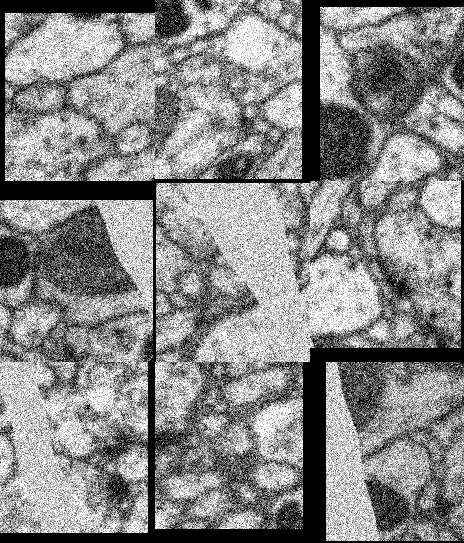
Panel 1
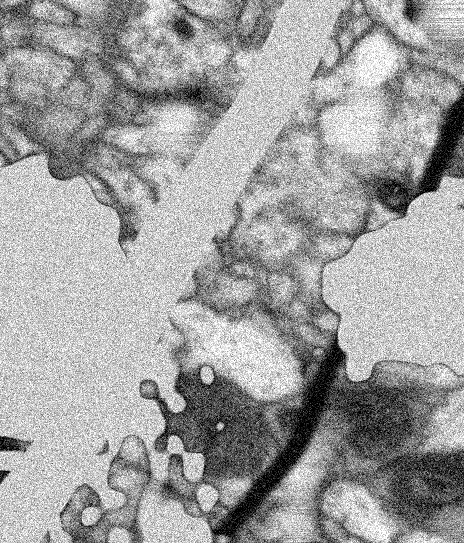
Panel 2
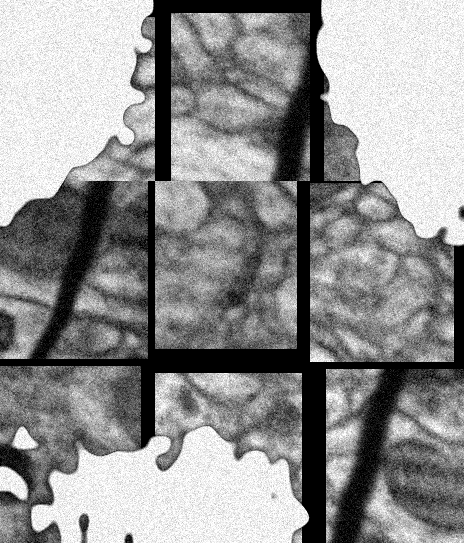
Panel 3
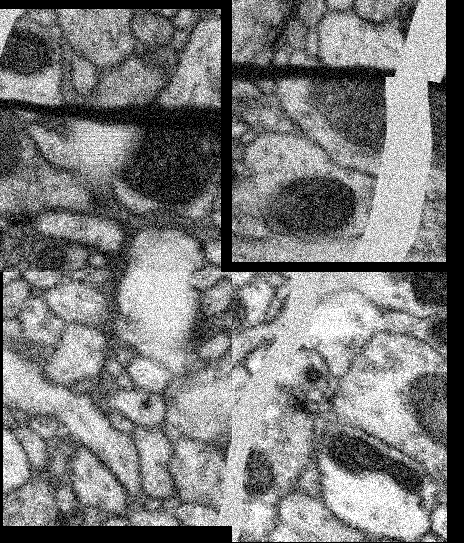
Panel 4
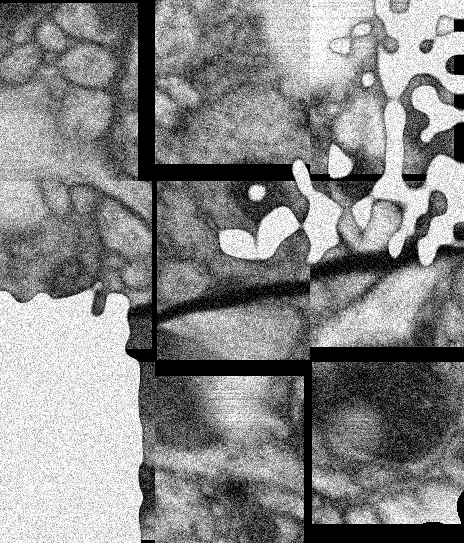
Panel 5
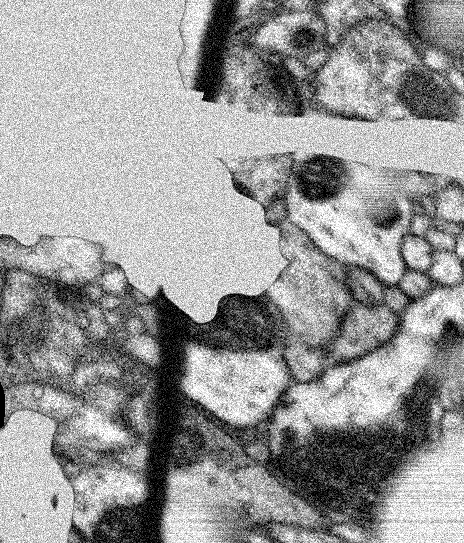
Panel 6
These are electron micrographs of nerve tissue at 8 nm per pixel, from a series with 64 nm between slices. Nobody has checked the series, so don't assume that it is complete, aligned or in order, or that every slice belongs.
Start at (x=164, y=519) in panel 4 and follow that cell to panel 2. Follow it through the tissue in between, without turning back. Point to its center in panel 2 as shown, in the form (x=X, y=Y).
(x=231, y=293)

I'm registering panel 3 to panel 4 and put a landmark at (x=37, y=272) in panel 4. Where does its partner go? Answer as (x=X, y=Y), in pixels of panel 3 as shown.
(x=371, y=204)

